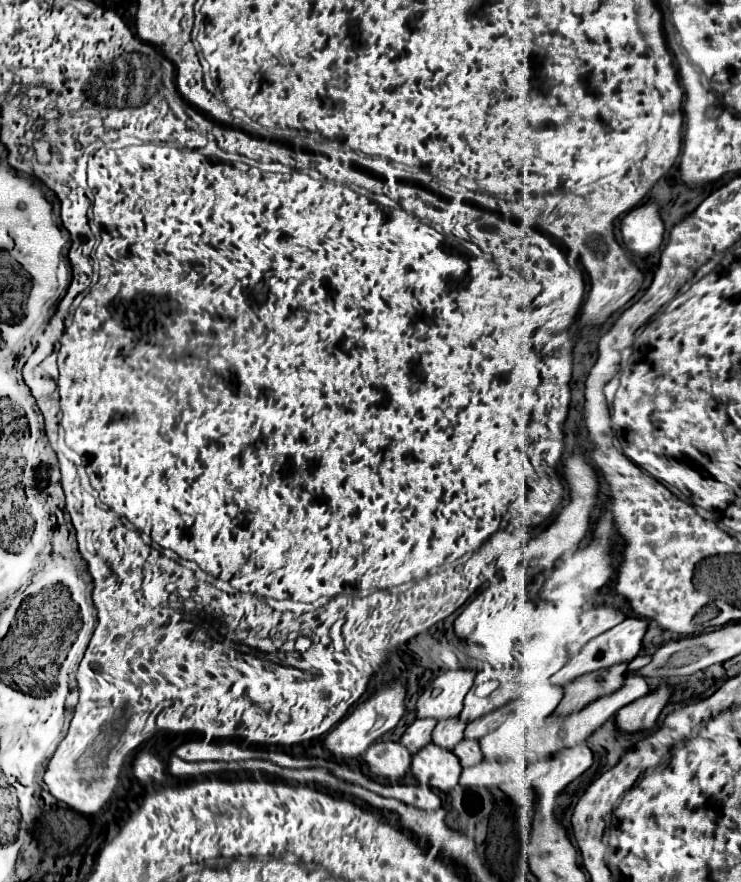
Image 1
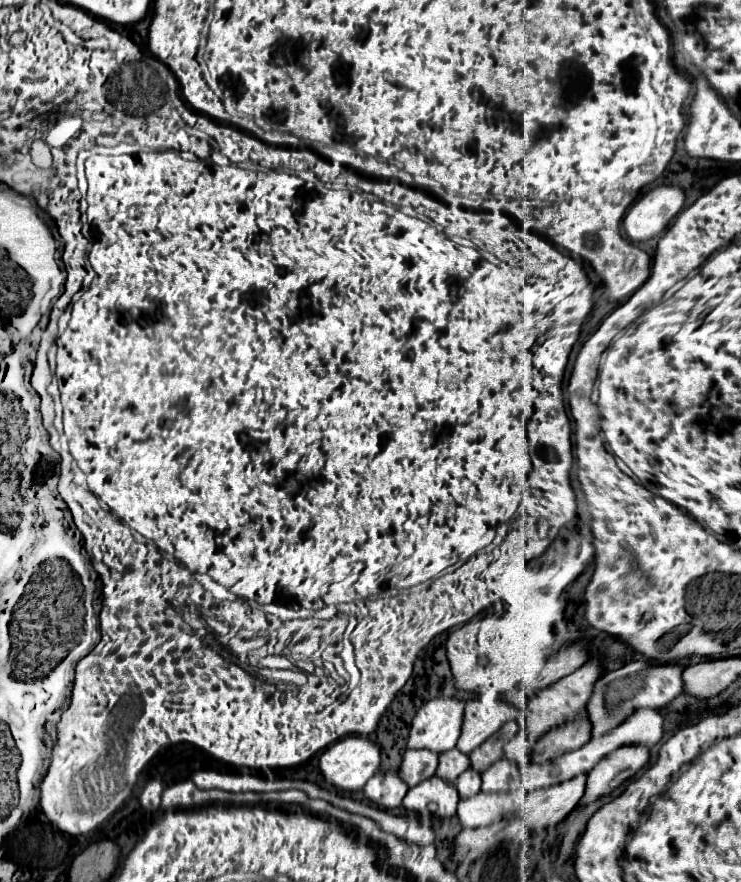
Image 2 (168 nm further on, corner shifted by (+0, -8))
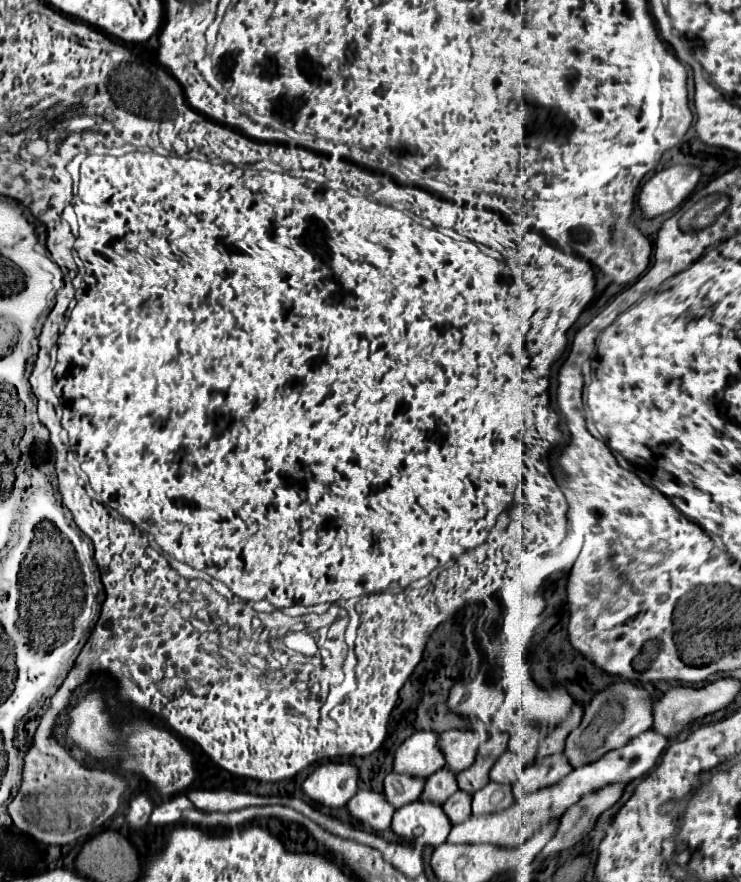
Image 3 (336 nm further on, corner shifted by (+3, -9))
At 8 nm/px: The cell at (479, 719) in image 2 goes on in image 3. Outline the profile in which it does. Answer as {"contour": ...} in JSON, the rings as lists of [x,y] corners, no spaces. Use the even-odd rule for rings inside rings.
{"contour":[[[446,731],[438,735],[438,747],[444,753],[446,769],[460,773],[472,765],[476,759],[476,749],[480,747],[484,735],[480,731]]]}

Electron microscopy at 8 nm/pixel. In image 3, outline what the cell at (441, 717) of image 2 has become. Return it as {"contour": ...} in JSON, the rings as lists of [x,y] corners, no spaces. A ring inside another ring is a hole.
{"contour":[[[416,731],[394,753],[394,773],[428,779],[432,773],[444,767],[444,757],[436,749],[436,733]]]}

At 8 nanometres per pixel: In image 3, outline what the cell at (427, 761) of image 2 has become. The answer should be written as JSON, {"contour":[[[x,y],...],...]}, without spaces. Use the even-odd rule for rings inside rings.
{"contour":[[[388,773],[384,779],[384,797],[394,809],[400,809],[400,807],[416,801],[422,793],[422,787],[424,787],[424,781],[420,781],[420,779]]]}

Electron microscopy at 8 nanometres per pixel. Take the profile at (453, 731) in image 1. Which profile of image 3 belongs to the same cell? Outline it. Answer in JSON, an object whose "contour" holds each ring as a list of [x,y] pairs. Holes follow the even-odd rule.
{"contour":[[[440,769],[436,775],[432,775],[426,785],[424,785],[424,791],[420,795],[422,801],[428,801],[428,803],[436,803],[436,805],[442,805],[452,793],[458,791],[458,785],[456,785],[456,777],[452,777],[452,773],[448,773],[446,769]]]}

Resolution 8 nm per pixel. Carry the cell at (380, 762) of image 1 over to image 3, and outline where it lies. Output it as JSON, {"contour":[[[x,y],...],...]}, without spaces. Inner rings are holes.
{"contour":[[[358,791],[348,801],[346,809],[354,819],[358,819],[374,833],[388,829],[394,815],[394,809],[392,805],[388,805],[388,801],[384,801],[384,795],[374,791]]]}

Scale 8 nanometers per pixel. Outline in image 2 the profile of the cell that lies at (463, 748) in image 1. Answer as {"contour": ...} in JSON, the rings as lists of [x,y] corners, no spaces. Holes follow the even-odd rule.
{"contour":[[[467,768],[457,780],[455,780],[455,788],[459,792],[459,796],[473,796],[475,792],[481,790],[481,774],[473,768]]]}

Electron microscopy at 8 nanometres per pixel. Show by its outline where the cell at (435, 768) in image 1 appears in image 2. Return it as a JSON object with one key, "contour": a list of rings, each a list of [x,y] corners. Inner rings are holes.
{"contour":[[[431,776],[419,782],[415,788],[411,788],[405,794],[403,806],[408,812],[417,812],[421,818],[423,818],[425,808],[431,815],[437,814],[441,818],[447,818],[455,814],[457,800],[459,800],[459,794],[455,792],[455,784],[439,776]]]}

